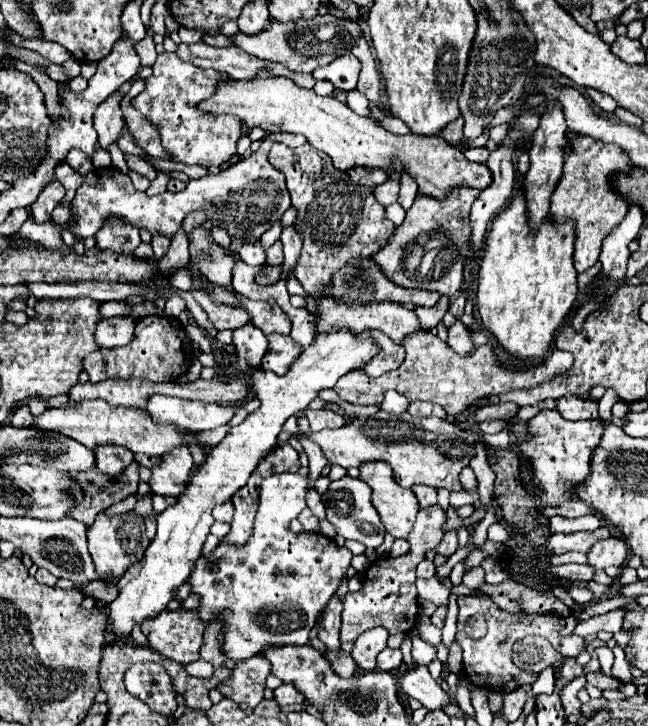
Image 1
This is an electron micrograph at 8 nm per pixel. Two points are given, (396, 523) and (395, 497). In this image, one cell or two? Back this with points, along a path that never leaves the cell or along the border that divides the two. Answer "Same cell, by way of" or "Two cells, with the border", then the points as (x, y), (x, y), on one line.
Same cell, by way of (399, 510)

